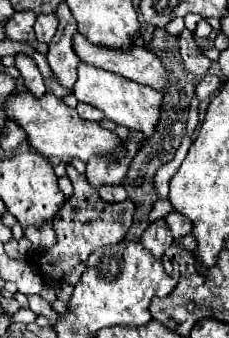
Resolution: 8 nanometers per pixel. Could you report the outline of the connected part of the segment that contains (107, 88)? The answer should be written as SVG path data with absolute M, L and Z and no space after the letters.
M88 63L78 65L78 81L74 85L74 95L82 103L98 107L106 115L106 119L114 121L116 125L124 125L132 131L138 131L146 139L150 139L156 133L156 127L160 123L162 93L158 93L156 89L150 89L142 83L134 83L126 77L120 77L116 73L92 67Z

